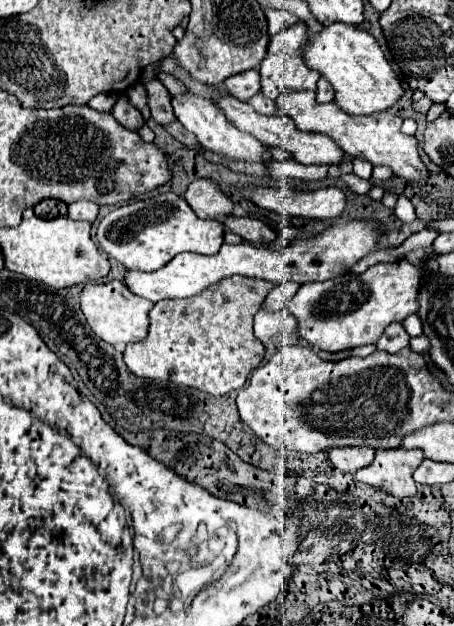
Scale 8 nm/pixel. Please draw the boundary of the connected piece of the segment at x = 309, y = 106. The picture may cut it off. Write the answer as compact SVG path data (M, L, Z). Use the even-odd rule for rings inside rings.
M287 90L279 100L279 108L289 114L297 128L307 132L319 132L331 136L333 142L339 144L339 148L351 156L351 158L363 158L371 162L373 166L385 164L393 170L395 176L401 176L411 182L423 182L429 180L429 170L425 168L419 152L417 152L417 138L401 134L401 118L391 114L389 110L377 112L373 116L349 116L341 112L333 102L329 104L317 104L315 92L309 90Z

